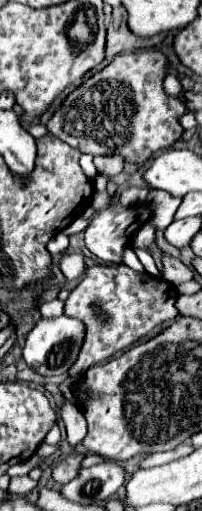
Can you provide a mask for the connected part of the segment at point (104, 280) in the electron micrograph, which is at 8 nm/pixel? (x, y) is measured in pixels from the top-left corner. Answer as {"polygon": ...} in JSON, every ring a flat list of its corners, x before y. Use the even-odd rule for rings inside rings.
{"polygon":[[125,263,89,267,83,281,71,291,69,299,65,301,65,315,79,319,87,327,87,335,83,339,79,357,67,371,69,377,83,375,91,365,109,359,111,355,123,351,141,337,149,335,157,325,175,319,179,315,175,307,175,299,177,299,177,291,171,283,159,277,151,277,147,273,139,275],[93,301,97,301,103,313,109,317,107,323,99,323,93,311,89,309]]}

